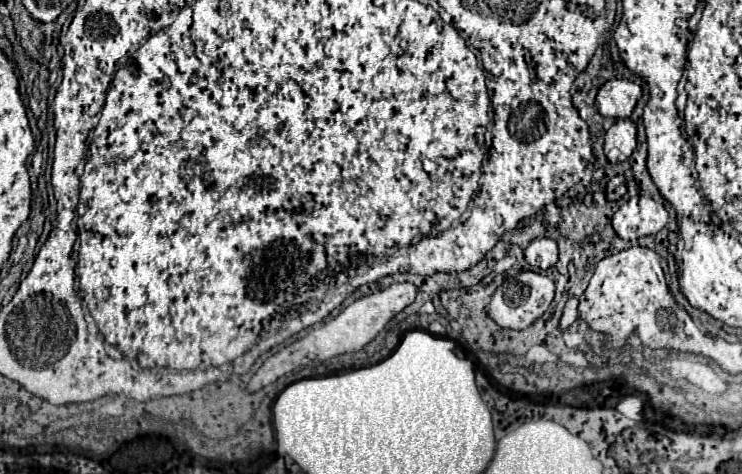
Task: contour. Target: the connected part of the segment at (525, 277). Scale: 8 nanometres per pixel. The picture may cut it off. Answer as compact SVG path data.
M519 272L511 278L507 278L493 294L493 300L489 304L489 316L501 326L511 330L523 330L531 326L551 304L555 294L555 284L551 278L537 274L537 272Z

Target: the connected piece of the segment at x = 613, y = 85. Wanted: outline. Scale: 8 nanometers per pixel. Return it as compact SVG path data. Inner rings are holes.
M609 80L597 92L597 110L607 118L629 118L635 104L643 96L639 84L629 80Z

